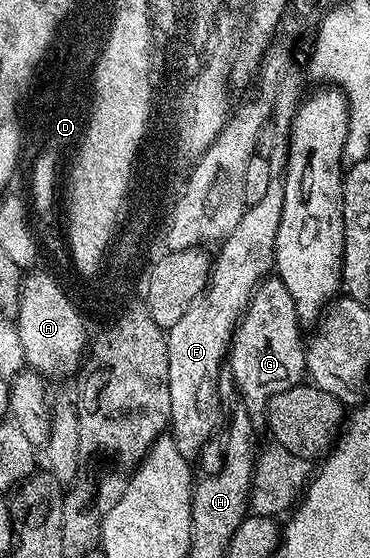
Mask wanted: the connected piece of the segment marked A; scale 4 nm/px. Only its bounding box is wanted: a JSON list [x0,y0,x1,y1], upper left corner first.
[17,272,89,379]

